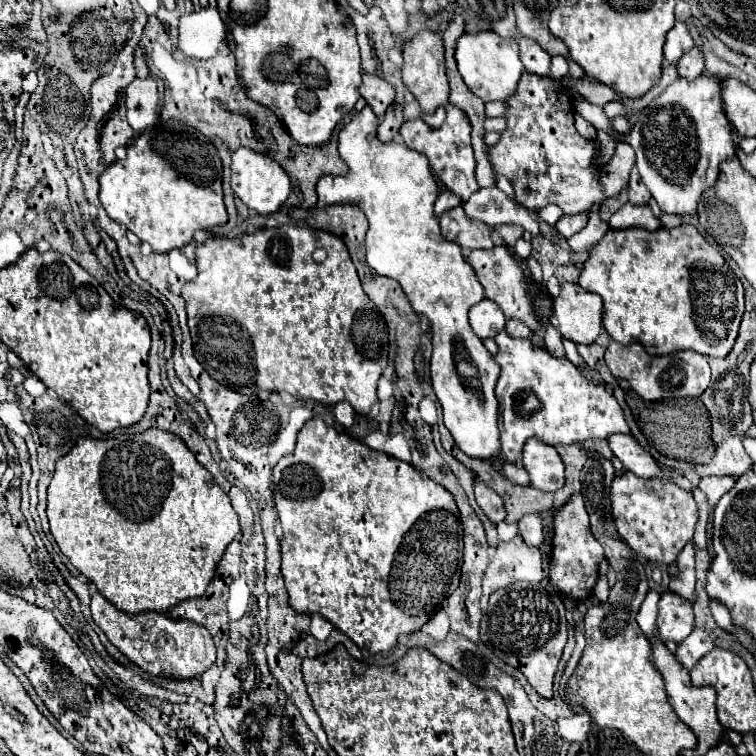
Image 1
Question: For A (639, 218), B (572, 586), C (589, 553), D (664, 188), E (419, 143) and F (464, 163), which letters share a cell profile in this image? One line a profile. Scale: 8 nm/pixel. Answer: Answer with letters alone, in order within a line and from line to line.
A
B C
D
E F

